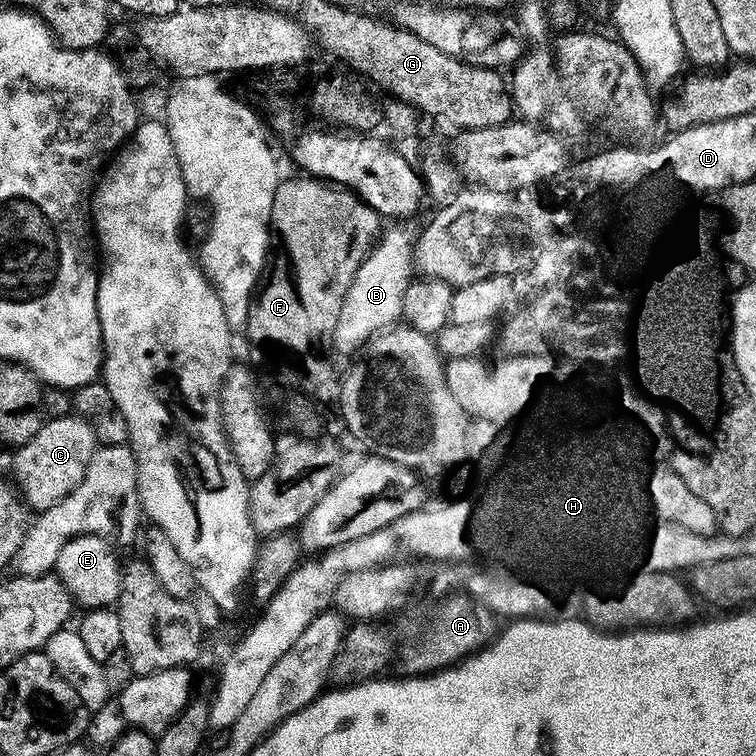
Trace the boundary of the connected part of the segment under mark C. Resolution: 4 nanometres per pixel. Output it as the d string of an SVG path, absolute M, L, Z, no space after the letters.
M79 414L52 416L43 421L41 428L28 442L15 449L16 457L12 460L10 472L15 487L33 509L43 510L54 506L54 502L62 502L74 486L84 481L90 458L98 447L96 432L91 426Z

